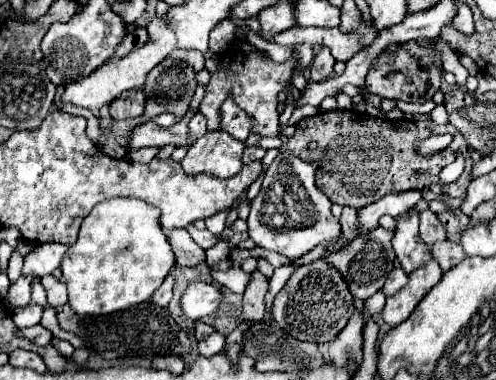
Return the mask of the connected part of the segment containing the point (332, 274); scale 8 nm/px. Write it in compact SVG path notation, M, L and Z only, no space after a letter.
M324 257L312 261L310 265L300 265L276 295L272 305L274 321L294 339L310 343L332 341L348 323L350 313L354 313L354 297L348 291L344 277L332 265L326 265Z

